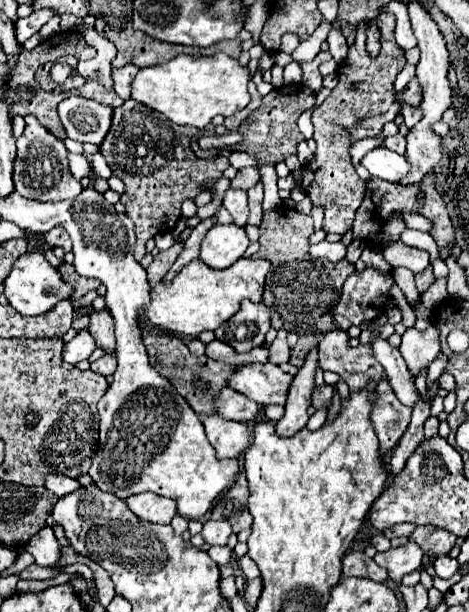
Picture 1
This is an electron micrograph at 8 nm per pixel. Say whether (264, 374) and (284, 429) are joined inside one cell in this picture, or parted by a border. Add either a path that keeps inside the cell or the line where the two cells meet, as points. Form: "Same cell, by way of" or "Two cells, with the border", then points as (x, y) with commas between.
Two cells, with the border (284, 406), (286, 400), (288, 399), (289, 389), (291, 388), (291, 385), (293, 384), (295, 377)

